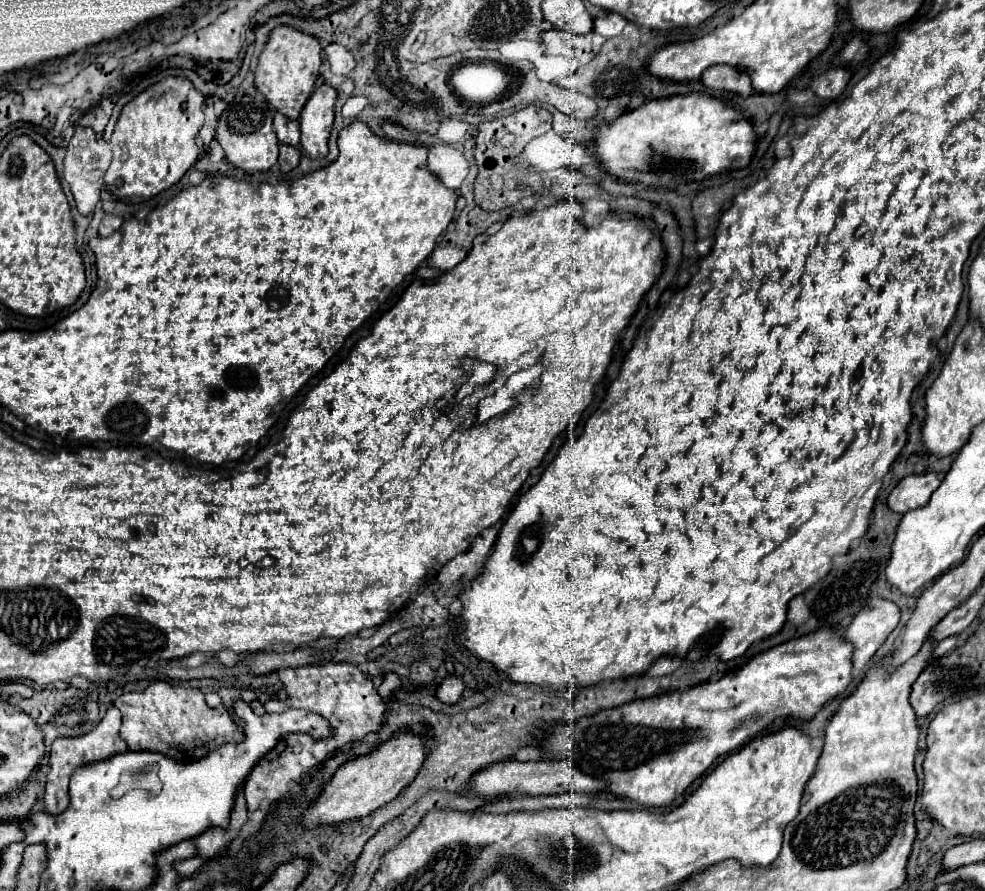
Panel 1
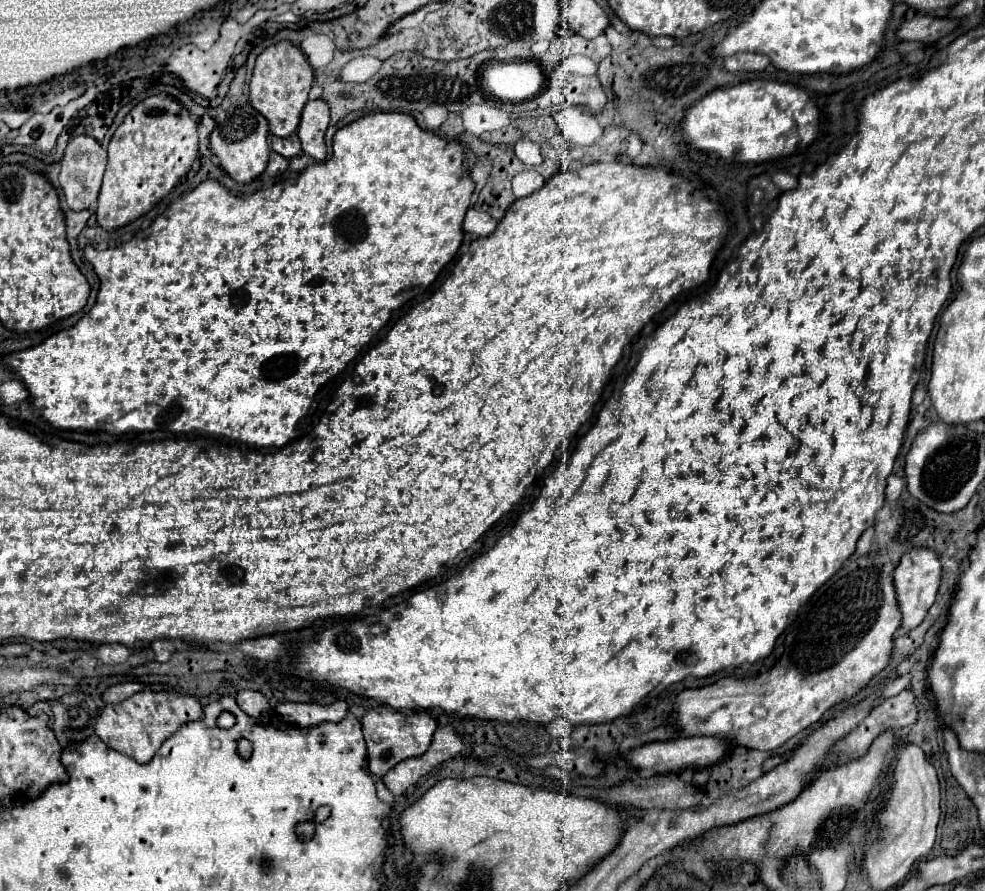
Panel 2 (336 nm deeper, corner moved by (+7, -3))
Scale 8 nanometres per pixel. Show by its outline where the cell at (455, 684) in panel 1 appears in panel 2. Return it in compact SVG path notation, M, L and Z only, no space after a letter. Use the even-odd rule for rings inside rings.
M383 707L379 711L365 713L361 723L367 741L367 765L375 777L383 777L403 759L423 755L433 741L433 733L437 731L437 719L431 717L427 711L417 711L417 713L411 711L407 715L403 711Z

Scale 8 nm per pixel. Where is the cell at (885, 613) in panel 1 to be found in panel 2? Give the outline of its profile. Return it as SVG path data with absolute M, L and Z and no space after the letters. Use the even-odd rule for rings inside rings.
M913 549L913 553L907 553L905 557L901 557L901 561L899 561L899 565L895 567L895 573L893 573L897 607L899 607L899 613L901 613L901 627L899 629L913 629L923 621L923 617L927 615L927 609L935 601L939 579L941 579L941 563L939 563L939 559L933 551Z

